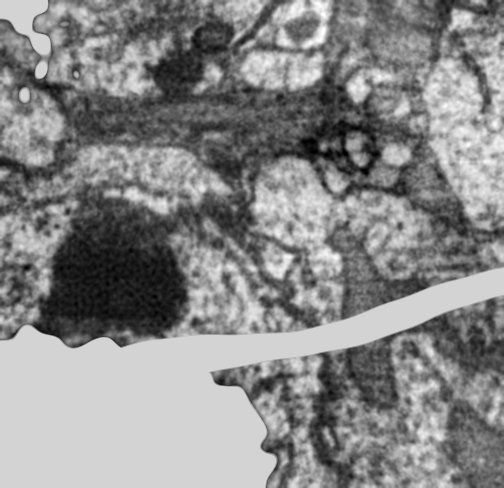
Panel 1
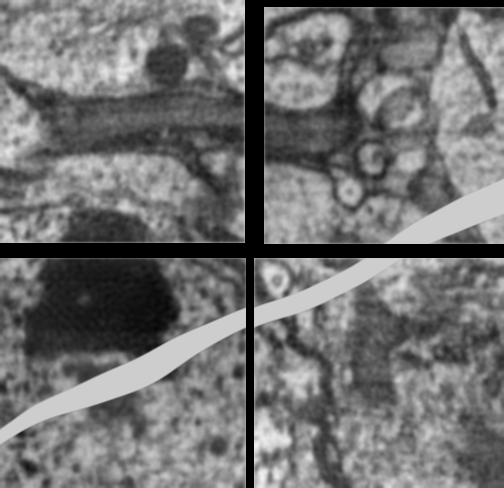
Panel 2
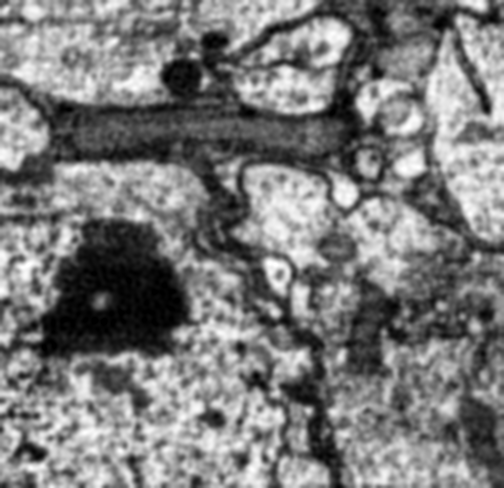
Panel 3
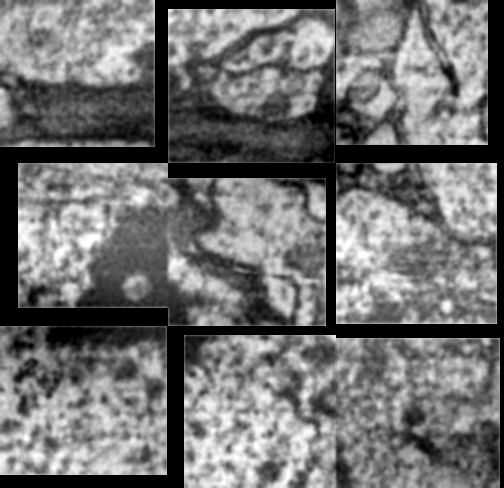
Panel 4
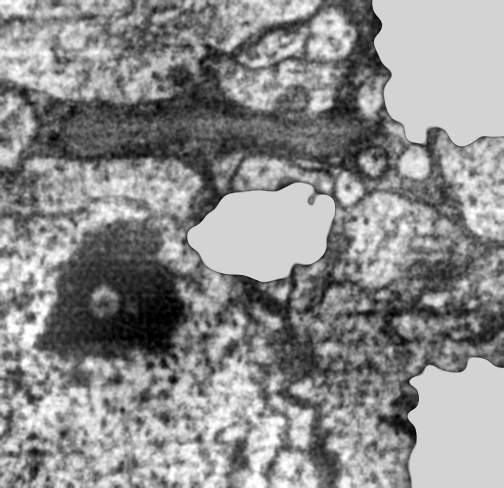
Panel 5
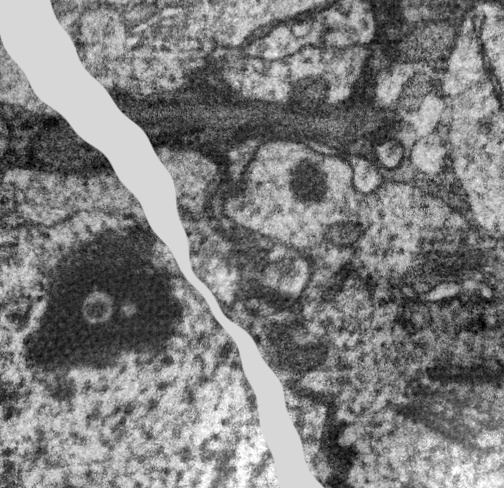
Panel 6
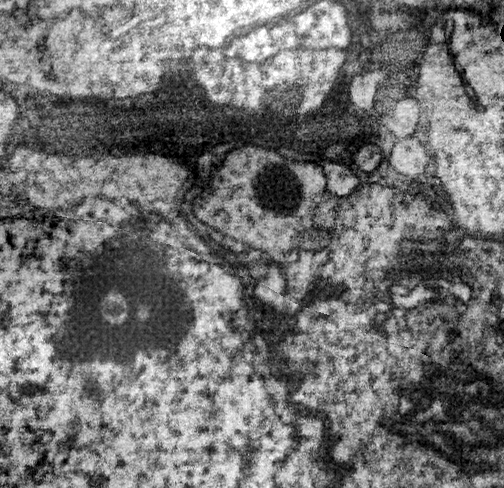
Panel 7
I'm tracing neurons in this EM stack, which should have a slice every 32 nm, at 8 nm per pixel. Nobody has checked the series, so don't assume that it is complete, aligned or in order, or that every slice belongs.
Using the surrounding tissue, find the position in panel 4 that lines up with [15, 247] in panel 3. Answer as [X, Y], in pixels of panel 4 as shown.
[48, 232]

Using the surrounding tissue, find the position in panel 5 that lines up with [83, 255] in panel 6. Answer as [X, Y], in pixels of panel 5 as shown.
[94, 248]

